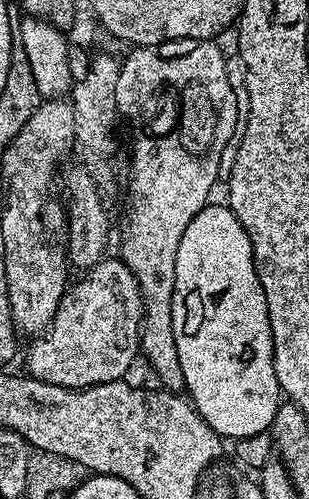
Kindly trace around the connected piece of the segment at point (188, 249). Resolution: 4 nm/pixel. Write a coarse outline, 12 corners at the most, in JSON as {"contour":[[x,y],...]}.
{"contour":[[230,205],[177,244],[173,340],[219,437],[281,405],[265,288]]}

